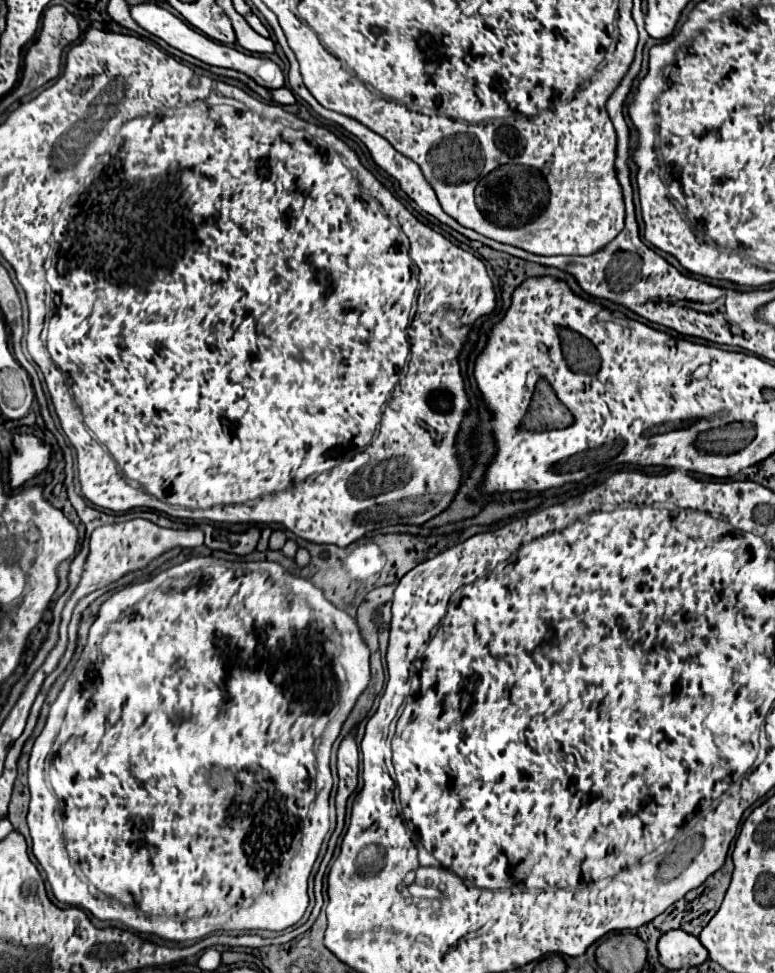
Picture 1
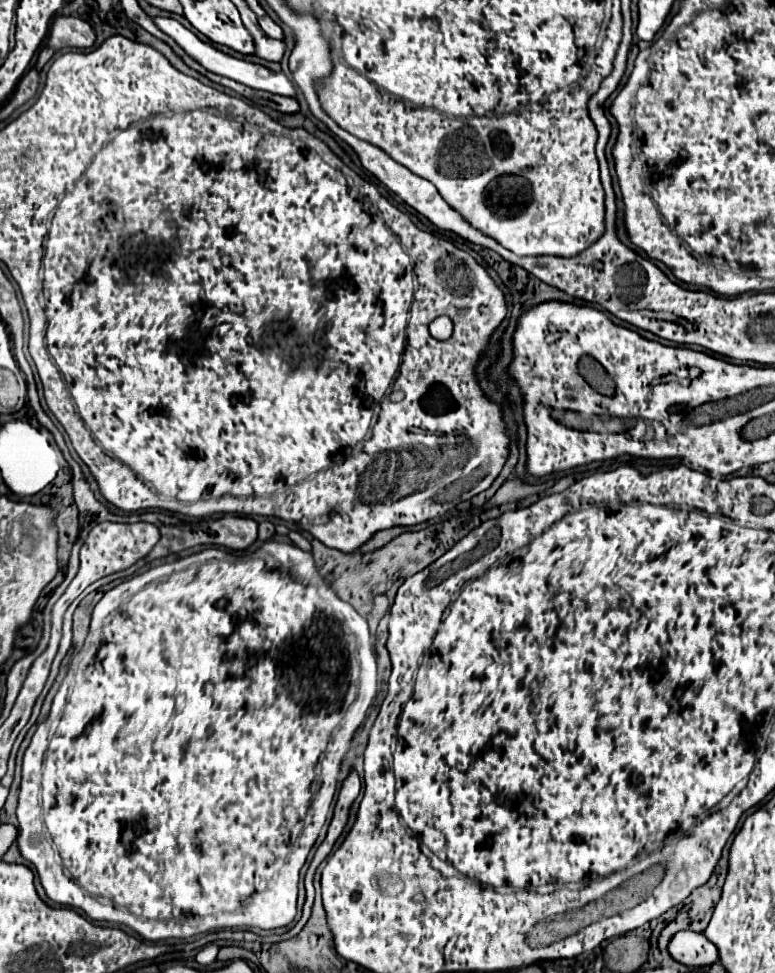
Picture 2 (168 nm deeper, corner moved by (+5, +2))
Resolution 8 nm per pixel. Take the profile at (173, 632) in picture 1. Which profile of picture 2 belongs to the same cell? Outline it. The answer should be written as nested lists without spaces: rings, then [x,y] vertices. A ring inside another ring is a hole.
[[[265,542],[251,554],[205,548],[171,564],[161,564],[134,575],[105,592],[97,602],[85,646],[73,658],[69,672],[53,698],[47,720],[37,726],[24,753],[16,810],[19,850],[23,858],[35,866],[41,884],[53,902],[79,908],[93,921],[113,922],[113,925],[131,928],[149,942],[192,938],[196,934],[224,928],[273,930],[287,926],[297,914],[299,870],[329,814],[339,778],[339,762],[347,752],[353,732],[363,725],[379,690],[367,620],[329,590],[325,580],[317,574],[313,556],[293,544]],[[275,600],[281,606],[279,614],[271,608]],[[267,637],[273,643],[269,648]],[[91,648],[99,648],[93,658]],[[141,916],[147,920],[141,920]]]

